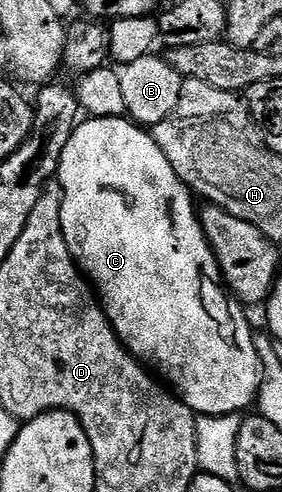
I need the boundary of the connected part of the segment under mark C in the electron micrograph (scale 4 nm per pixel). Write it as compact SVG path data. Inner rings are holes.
M88 117L76 125L69 144L65 144L65 152L61 156L57 175L57 185L63 189L61 228L65 236L65 244L76 266L89 279L109 324L115 329L115 335L122 340L129 353L150 367L174 391L179 401L184 402L195 411L196 415L228 415L246 411L248 409L246 406L250 402L252 405L258 399L259 386L263 383L263 365L255 343L256 331L251 330L251 322L247 319L248 311L244 309L239 299L232 295L223 281L223 273L219 271L217 256L205 236L203 225L199 222L197 205L195 206L196 199L186 184L179 179L177 172L173 172L173 164L165 160L165 152L157 148L154 137L144 127L126 117Z

